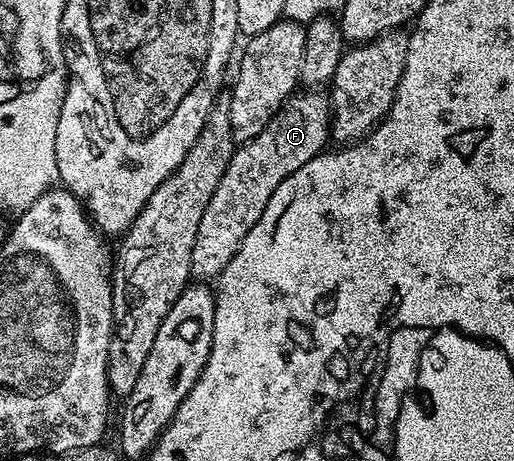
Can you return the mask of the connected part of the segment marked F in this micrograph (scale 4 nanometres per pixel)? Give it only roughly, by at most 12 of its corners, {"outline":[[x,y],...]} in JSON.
{"outline":[[292,94],[236,145],[191,273],[218,279],[281,180],[324,153],[328,95]]}

